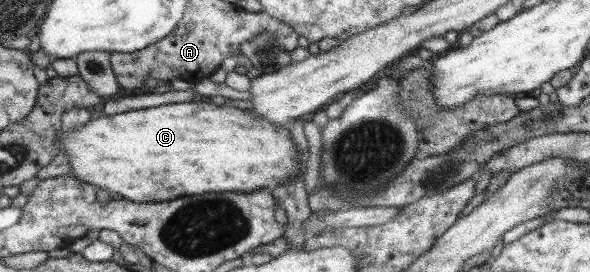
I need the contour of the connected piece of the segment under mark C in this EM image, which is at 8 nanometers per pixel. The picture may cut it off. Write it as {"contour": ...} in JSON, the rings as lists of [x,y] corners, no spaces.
{"contour":[[[201,98],[114,115],[99,112],[79,132],[62,133],[60,143],[60,151],[70,157],[71,173],[77,180],[118,193],[133,203],[167,203],[207,191],[249,194],[287,184],[300,171],[300,156],[287,127],[271,124],[251,110],[227,104],[217,105]]]}

